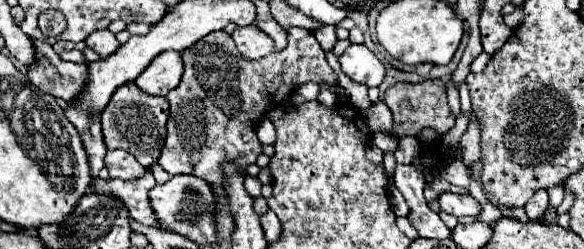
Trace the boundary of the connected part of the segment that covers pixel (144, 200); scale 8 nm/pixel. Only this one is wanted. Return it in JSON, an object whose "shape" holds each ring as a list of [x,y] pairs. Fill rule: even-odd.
{"shape":[[[146,172],[142,178],[136,178],[136,180],[100,180],[96,178],[94,184],[92,184],[92,190],[96,192],[110,192],[114,196],[118,196],[124,206],[128,208],[130,212],[130,218],[138,220],[140,224],[146,224],[146,226],[156,226],[160,228],[156,216],[154,216],[154,210],[150,208],[150,188],[154,188],[156,180],[150,172]]]}

